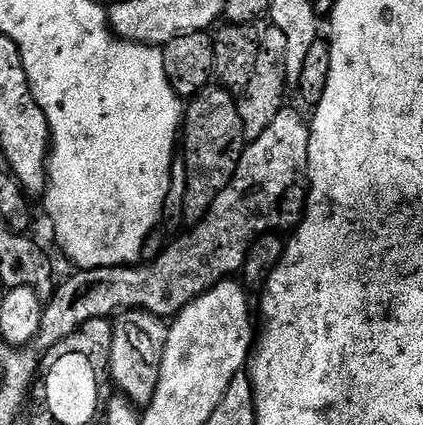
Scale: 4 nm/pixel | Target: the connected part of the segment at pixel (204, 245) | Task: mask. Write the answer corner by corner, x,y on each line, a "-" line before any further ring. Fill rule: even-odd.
291,107
281,109
278,115
274,115
270,127
258,135
258,139
245,144
244,153
230,183
226,183
223,191
216,196
208,214
189,228
192,229
189,233
182,234
173,245
166,246
153,261
145,260
143,263
115,265
105,269
81,269
73,272
69,281
61,285
59,282
44,305
35,344
41,345
44,351
50,351
59,341
77,332
82,323
93,321
96,317
108,319
126,309
144,309
155,317
171,319
217,282
239,274
244,267
246,251
256,238
273,231
292,231
300,224
306,204
309,147
309,122
305,118
303,121

